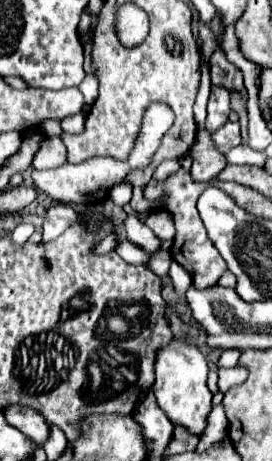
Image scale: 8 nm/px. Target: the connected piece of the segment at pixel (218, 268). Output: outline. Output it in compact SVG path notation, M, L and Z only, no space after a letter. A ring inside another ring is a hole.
M181 168L177 174L173 174L173 176L171 176L169 180L165 180L165 182L159 182L159 180L151 178L151 180L145 184L145 188L143 188L143 196L145 196L145 200L149 200L149 202L157 200L163 192L169 194L167 200L165 200L165 204L163 204L161 208L167 210L167 212L171 212L173 218L175 218L177 236L175 236L173 246L171 246L171 256L191 274L193 286L199 288L199 290L209 288L209 286L215 286L217 280L221 278L221 274L227 270L227 264L225 264L223 258L219 256L219 250L217 250L215 244L207 238L207 230L205 230L203 222L201 222L199 212L197 212L197 206L195 206L199 194L201 194L209 184L211 184L211 180L207 180L207 182L195 182L195 180L191 178L191 174Z

